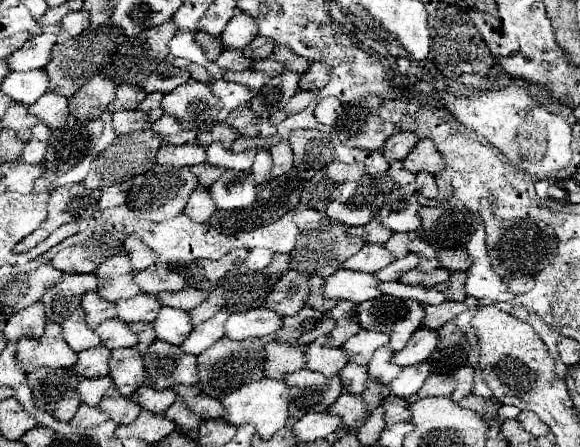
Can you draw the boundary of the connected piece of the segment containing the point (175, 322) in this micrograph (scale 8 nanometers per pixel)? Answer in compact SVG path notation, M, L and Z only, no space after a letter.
M162 306L162 310L158 312L158 318L154 320L154 328L156 328L158 340L166 340L170 344L180 346L186 340L186 336L192 332L194 326L186 310Z

